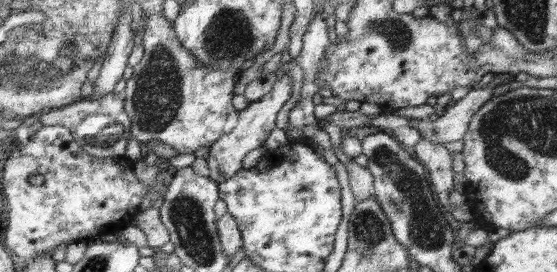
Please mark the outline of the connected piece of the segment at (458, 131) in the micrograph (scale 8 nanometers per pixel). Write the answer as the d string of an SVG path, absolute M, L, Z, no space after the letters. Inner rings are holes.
M499 74L501 79L495 78L487 87L472 88L465 97L450 103L443 115L435 121L427 118L421 120L411 118L411 126L420 132L423 139L439 145L447 145L447 142L464 139L472 116L493 96L493 89L496 86L505 84L502 77L507 78L507 75Z

